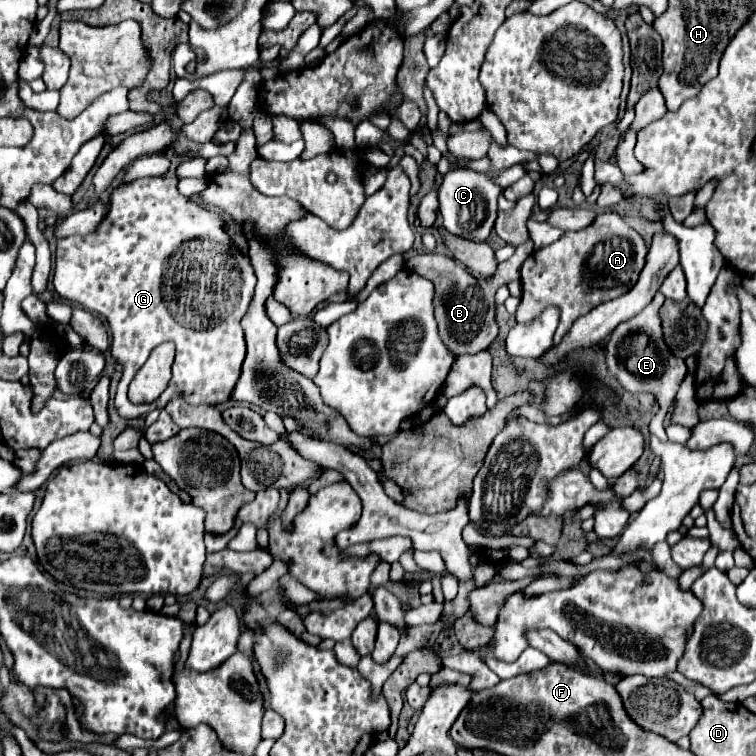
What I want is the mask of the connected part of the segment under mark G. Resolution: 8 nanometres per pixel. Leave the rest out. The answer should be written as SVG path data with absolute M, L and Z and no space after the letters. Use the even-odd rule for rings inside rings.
M164 175L164 177L142 177L142 179L136 179L136 181L128 183L128 185L116 187L112 191L112 195L110 195L112 209L110 209L108 217L100 223L100 227L94 233L86 235L86 237L72 235L72 237L60 239L58 241L58 249L56 249L56 265L54 265L54 277L52 277L56 293L62 299L70 299L70 301L80 303L86 311L102 315L108 321L110 337L112 337L110 339L110 355L112 355L112 359L118 365L122 365L122 379L120 379L120 385L118 385L118 391L116 391L116 399L114 399L114 405L116 405L120 417L140 417L140 415L146 415L146 413L152 411L154 403L134 405L134 403L128 401L126 391L128 391L130 381L134 379L138 369L146 363L150 351L158 343L172 341L176 345L176 359L174 359L174 365L172 365L172 379L170 379L166 395L162 395L162 409L166 407L166 403L172 401L172 395L182 395L186 399L186 403L190 403L190 405L198 405L198 403L214 403L214 405L218 405L218 403L228 401L228 397L230 397L230 393L232 393L232 389L234 389L234 385L236 385L236 381L240 377L240 367L242 367L242 361L244 361L244 355L246 355L246 343L244 343L244 333L242 333L242 327L240 327L240 319L246 315L250 299L254 297L254 285L256 285L254 267L252 267L248 255L244 255L238 247L232 245L232 239L224 231L224 225L226 225L224 217L218 215L218 213L212 213L212 211L208 211L204 207L200 207L194 201L190 201L188 197L184 197L178 191L176 185L178 185L178 177Z

